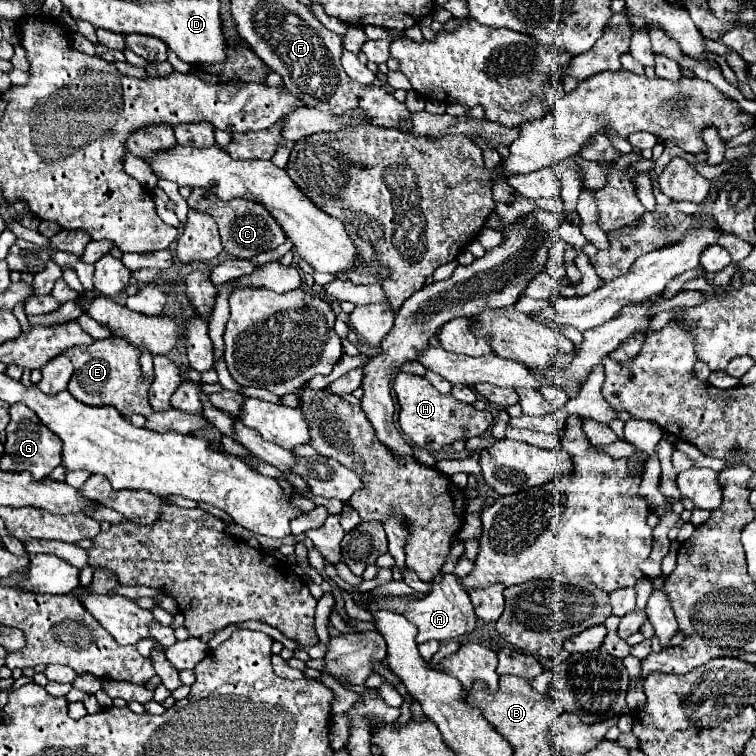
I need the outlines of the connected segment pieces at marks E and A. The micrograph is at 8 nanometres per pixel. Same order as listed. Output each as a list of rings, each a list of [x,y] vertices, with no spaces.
[[[110,336],[104,340],[94,340],[88,346],[74,346],[64,352],[72,364],[74,374],[68,384],[68,392],[88,404],[88,406],[114,406],[122,416],[142,414],[150,416],[154,410],[148,402],[148,388],[150,384],[142,380],[140,374],[140,350],[126,344],[126,340]]]
[[[444,574],[440,584],[434,584],[432,592],[426,594],[420,600],[410,600],[410,598],[376,598],[374,602],[370,602],[370,606],[366,606],[368,610],[374,606],[376,608],[390,608],[392,612],[398,612],[402,616],[406,616],[412,624],[418,626],[418,636],[416,642],[428,642],[428,640],[454,640],[458,636],[470,634],[476,628],[478,616],[474,616],[474,606],[470,602],[468,592],[464,590],[464,586],[460,584],[460,578],[454,574]]]

